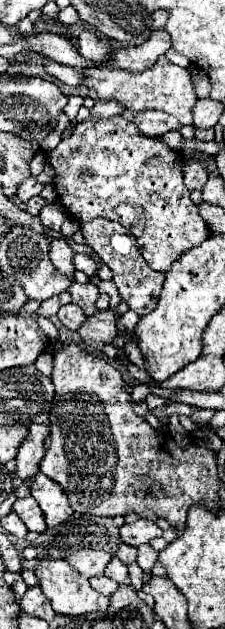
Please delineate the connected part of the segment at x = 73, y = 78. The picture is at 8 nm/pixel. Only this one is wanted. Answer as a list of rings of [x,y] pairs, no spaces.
[[[44,58],[44,70],[68,86],[80,86],[84,82],[82,72],[76,72],[70,66],[64,66],[58,62],[50,62],[50,58]]]

